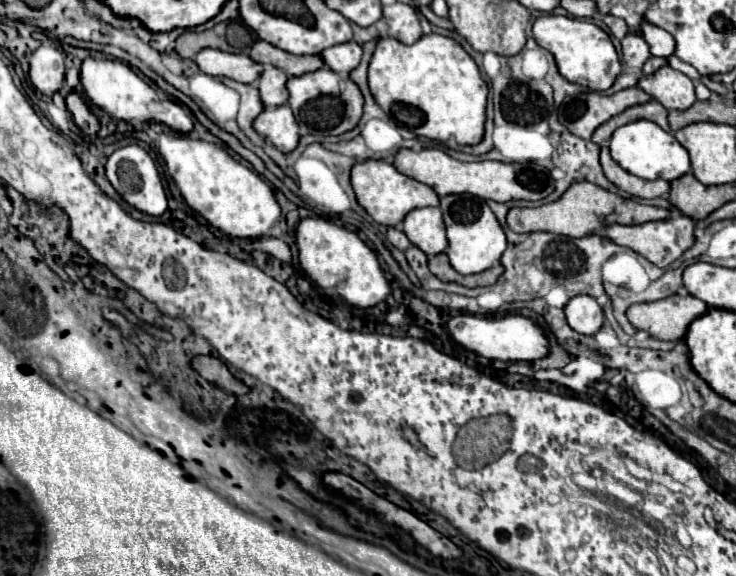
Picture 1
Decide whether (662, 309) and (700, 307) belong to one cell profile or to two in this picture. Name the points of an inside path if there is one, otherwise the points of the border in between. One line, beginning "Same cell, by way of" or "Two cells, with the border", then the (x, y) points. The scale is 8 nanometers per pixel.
Same cell, by way of (680, 311)

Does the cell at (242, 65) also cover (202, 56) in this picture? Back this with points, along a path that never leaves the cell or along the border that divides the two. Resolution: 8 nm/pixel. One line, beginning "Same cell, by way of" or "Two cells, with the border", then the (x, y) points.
Same cell, by way of (221, 66)

